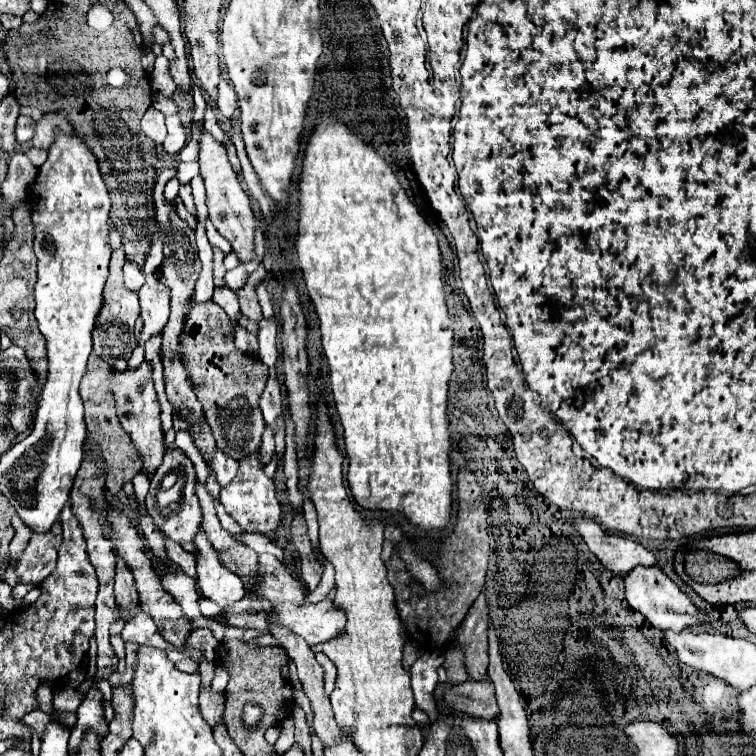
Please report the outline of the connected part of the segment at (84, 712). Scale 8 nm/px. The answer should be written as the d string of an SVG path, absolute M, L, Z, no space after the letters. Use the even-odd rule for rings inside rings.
M92 688L86 694L86 700L76 710L76 716L78 716L78 722L72 728L72 736L70 736L72 754L76 754L76 750L80 746L80 740L82 740L86 730L90 730L90 728L96 730L100 734L100 738L106 736L106 732L108 732L108 722L104 718L104 710L102 710L102 694L96 688Z

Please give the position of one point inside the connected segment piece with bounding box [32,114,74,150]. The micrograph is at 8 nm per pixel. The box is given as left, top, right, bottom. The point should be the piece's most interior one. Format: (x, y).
(45, 128)

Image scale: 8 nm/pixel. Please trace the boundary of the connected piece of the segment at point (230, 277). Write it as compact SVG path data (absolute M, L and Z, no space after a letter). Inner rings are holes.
M240 262L238 268L232 270L232 272L228 272L224 280L226 280L226 286L228 286L232 292L244 288L244 284L246 284L246 280L248 280L248 274L246 274L246 270L244 270L244 264Z

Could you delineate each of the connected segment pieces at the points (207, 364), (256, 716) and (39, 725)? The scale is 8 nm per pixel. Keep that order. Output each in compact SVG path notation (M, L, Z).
M212 300L206 304L192 302L182 334L182 354L218 448L238 462L244 460L244 456L250 456L262 444L266 422L258 400L268 380L268 366L262 364L258 356L246 354L234 346L234 324Z
M247 703L243 710L243 721L246 728L258 723L263 717L262 710L255 704Z
M34 710L33 712L26 714L22 719L21 722L26 725L31 725L34 730L38 733L40 739L44 732L44 728L46 724L51 721L51 717L42 712L41 710Z

